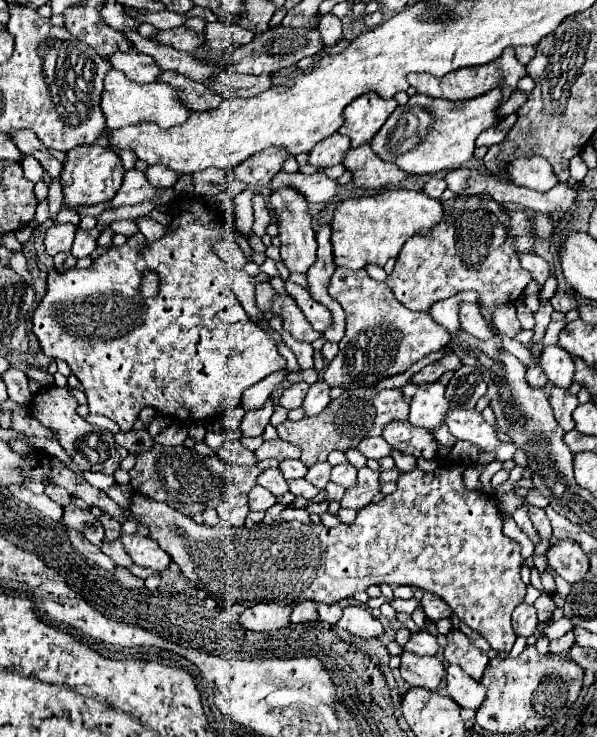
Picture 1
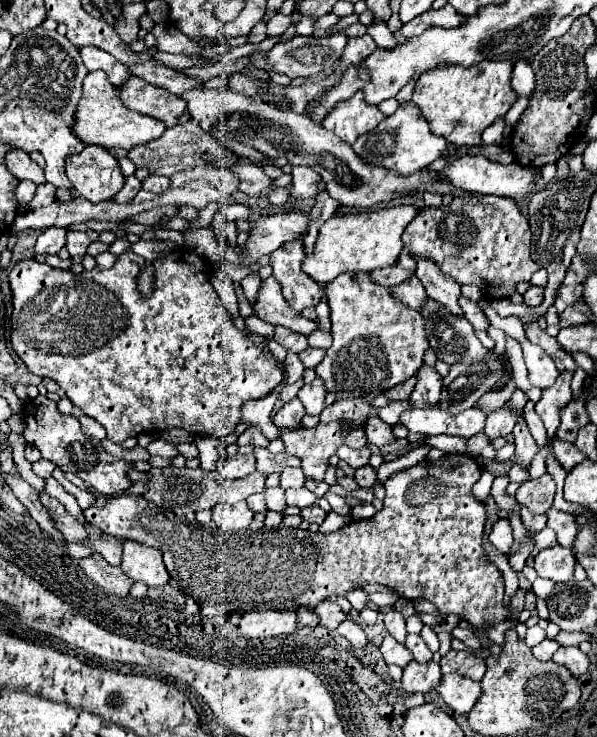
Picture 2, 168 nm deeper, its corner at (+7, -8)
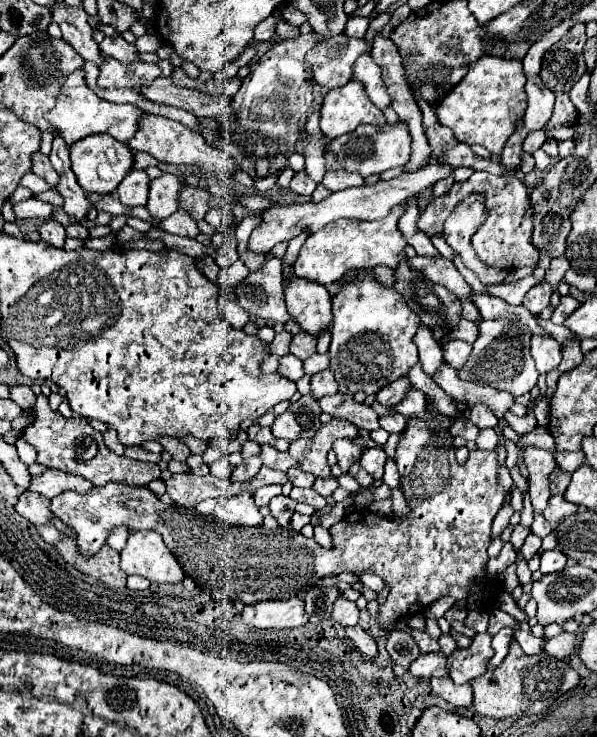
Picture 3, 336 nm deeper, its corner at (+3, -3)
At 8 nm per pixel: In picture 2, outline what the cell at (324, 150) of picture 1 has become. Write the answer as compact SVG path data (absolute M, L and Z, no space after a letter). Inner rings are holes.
M294 166L292 168L292 198L316 198L320 184L320 174L308 166Z

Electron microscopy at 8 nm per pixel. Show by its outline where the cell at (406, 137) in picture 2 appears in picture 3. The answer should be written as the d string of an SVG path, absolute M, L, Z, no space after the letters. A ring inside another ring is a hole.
M398 121L394 125L360 125L354 133L342 135L332 139L332 149L338 155L344 155L344 169L356 171L362 177L382 173L386 169L404 167L410 161L410 143L412 137L408 133L408 125L404 121Z

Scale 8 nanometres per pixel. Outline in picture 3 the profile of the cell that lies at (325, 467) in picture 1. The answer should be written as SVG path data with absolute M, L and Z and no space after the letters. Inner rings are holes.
M328 477L328 479L316 479L314 481L314 491L318 491L322 497L330 497L334 493L334 489L338 487L336 479L334 477Z

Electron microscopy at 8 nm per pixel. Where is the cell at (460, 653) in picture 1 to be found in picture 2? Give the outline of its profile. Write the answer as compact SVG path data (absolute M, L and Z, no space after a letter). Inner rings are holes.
M450 650L446 656L442 656L440 666L442 666L442 674L452 672L472 680L482 680L486 672L486 660L482 656L474 656L470 652L458 652L458 650Z

